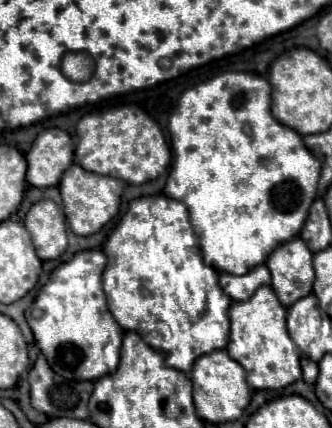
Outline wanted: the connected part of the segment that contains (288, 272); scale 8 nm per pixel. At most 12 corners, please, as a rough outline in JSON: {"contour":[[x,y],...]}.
{"contour":[[300,238],[268,256],[272,288],[288,308],[312,292],[312,252]]}

